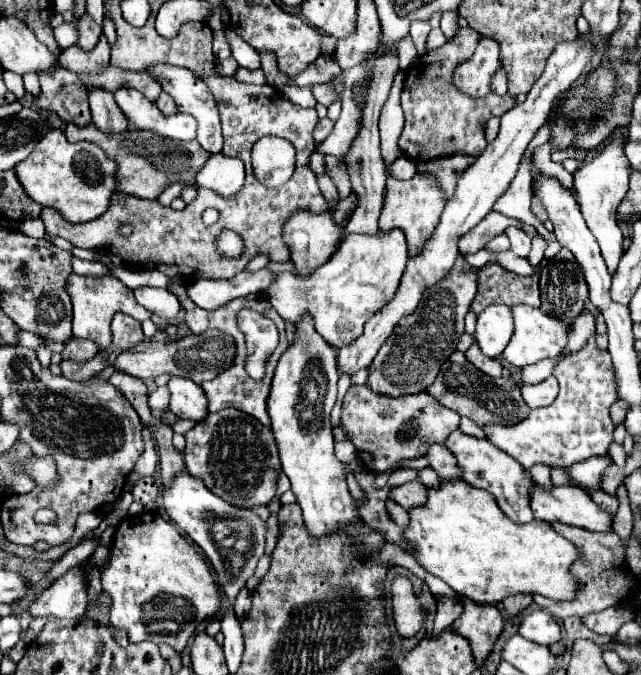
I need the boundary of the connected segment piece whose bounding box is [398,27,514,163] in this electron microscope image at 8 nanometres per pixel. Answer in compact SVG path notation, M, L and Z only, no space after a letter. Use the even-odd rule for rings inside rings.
M466 27L458 29L458 33L448 39L442 47L428 51L426 55L418 57L414 63L410 63L406 71L406 81L402 89L402 109L404 109L404 131L398 139L400 151L416 161L416 163L426 163L444 155L454 155L454 153L464 153L478 157L486 149L486 139L482 133L482 121L504 115L510 107L514 107L514 99L510 95L498 97L498 95L488 95L488 99L470 99L462 95L460 91L454 89L452 85L452 67L456 67L460 61L466 57L454 57L454 47L456 49L472 49L478 45L480 35Z

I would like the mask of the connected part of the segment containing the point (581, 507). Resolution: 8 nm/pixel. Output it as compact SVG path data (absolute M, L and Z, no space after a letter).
M530 477L530 507L536 515L536 519L542 521L560 521L560 523L568 523L568 525L576 525L576 527L584 527L588 531L610 531L612 529L612 517L602 511L586 491L582 491L580 487L570 487L570 485L554 485L550 489L538 485L532 477Z

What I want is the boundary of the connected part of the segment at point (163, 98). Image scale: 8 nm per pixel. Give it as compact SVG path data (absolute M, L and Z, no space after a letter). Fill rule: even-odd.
M164 91L160 93L160 97L158 97L156 105L158 105L158 109L160 109L164 115L172 115L172 113L176 113L176 111L178 111L178 109L176 109L176 103L174 103L174 99L172 99L170 95L166 95Z

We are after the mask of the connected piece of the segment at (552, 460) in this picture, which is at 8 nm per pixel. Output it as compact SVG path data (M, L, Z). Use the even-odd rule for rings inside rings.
M590 339L582 351L566 357L554 369L554 377L560 383L560 393L550 407L532 409L530 415L516 425L486 423L486 439L500 451L514 457L520 465L530 469L534 463L546 463L550 467L570 467L576 461L592 455L606 455L612 443L612 419L610 405L618 399L614 387L614 369L608 353L596 349L596 341Z

